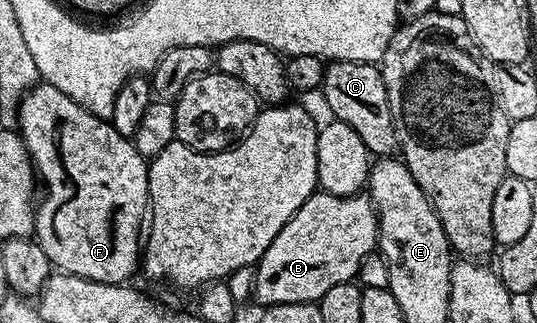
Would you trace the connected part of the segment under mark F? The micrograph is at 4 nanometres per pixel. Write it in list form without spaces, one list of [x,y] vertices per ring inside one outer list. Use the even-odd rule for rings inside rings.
[[[44,81],[31,88],[21,99],[17,127],[19,128],[21,140],[25,142],[30,155],[33,157],[36,178],[39,180],[40,186],[41,183],[45,186],[46,195],[42,199],[40,196],[35,207],[35,240],[42,247],[43,252],[46,253],[52,266],[58,272],[67,275],[78,275],[84,279],[99,281],[100,283],[125,283],[132,280],[129,278],[136,271],[139,271],[139,260],[143,255],[143,220],[146,218],[149,206],[149,164],[141,156],[139,149],[135,149],[132,139],[123,137],[118,133],[110,120],[101,119],[95,113],[83,109],[83,105],[71,101],[71,97],[67,97],[67,93],[59,93],[59,89],[55,89],[55,85]]]

